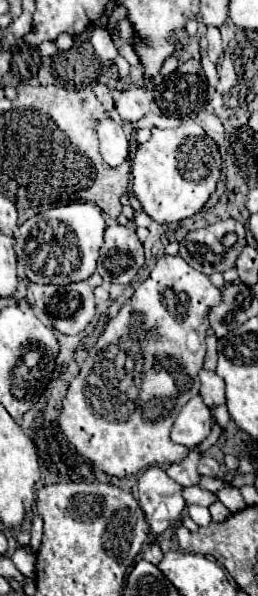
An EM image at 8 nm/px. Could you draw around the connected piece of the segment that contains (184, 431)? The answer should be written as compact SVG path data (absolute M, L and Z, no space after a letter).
M195 396L181 408L169 438L175 444L193 448L199 442L203 442L209 436L209 432L211 432L211 410L203 404L201 396Z

